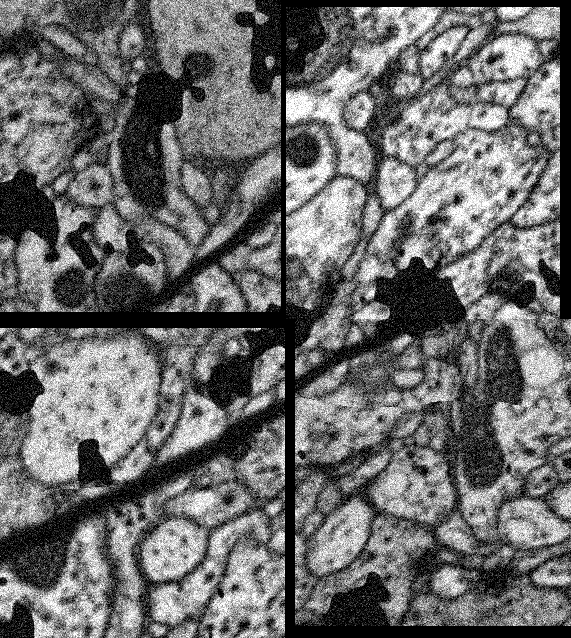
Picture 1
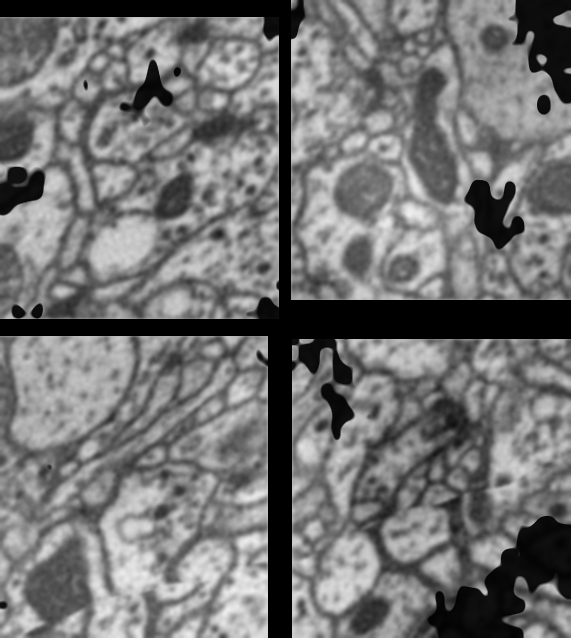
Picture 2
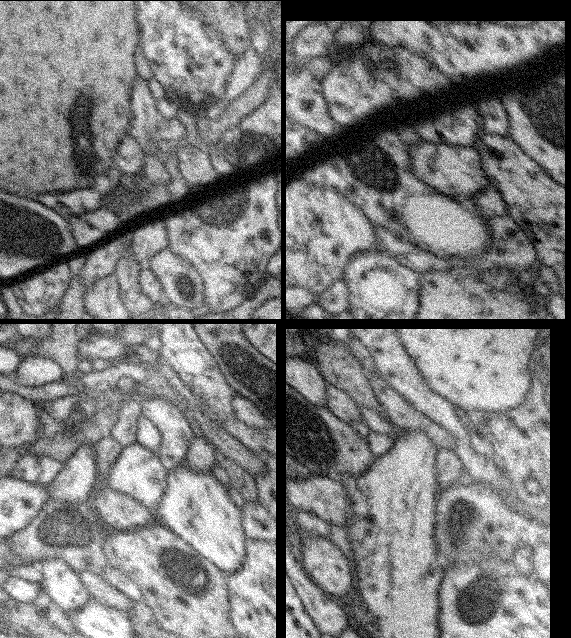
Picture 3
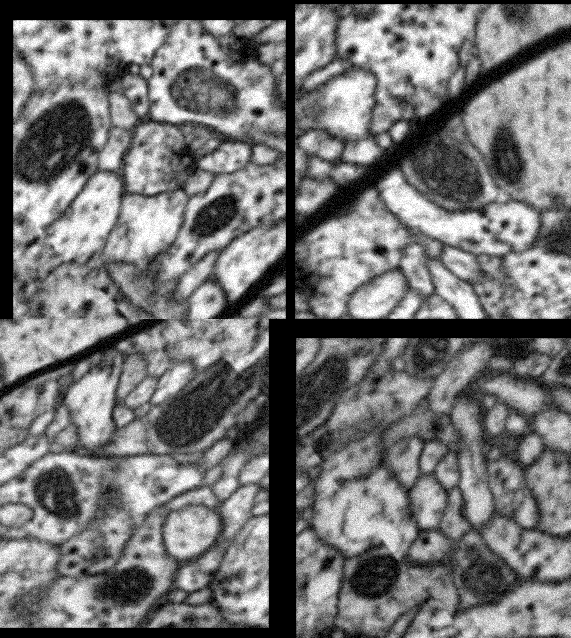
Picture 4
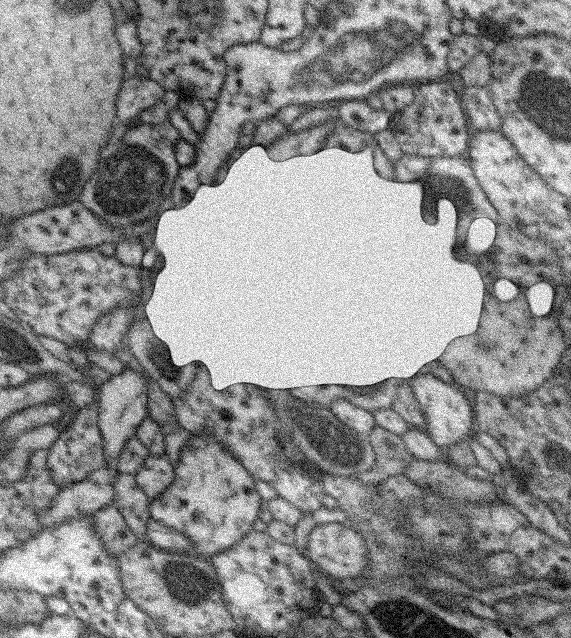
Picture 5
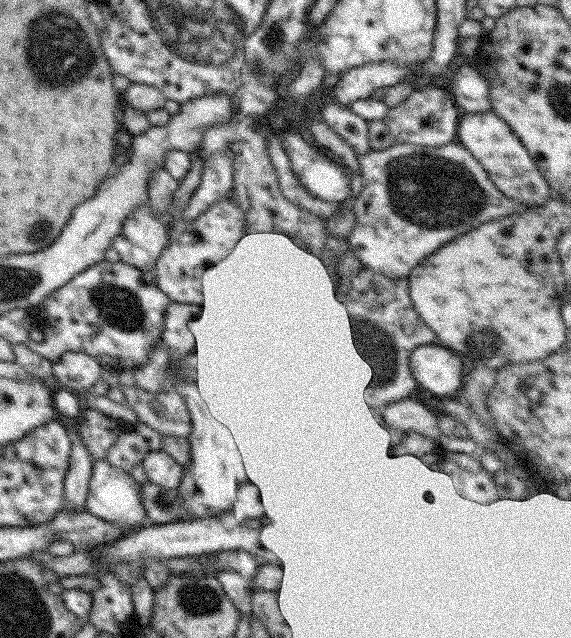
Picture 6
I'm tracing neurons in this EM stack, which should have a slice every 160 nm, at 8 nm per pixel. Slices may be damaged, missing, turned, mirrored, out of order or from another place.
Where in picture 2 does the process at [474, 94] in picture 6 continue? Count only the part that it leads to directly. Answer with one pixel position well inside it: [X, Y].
[70, 117]

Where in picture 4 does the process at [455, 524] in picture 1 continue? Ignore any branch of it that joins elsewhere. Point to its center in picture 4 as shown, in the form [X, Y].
[431, 546]

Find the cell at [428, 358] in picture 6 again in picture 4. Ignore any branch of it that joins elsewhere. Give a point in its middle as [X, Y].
[90, 404]

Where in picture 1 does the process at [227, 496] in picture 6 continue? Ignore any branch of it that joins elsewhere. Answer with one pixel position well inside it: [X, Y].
[340, 539]

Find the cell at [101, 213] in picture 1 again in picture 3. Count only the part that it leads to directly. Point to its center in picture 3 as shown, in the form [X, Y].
[148, 240]

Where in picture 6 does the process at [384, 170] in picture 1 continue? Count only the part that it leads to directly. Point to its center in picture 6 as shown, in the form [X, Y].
[414, 199]

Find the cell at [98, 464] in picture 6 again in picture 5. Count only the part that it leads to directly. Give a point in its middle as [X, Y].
[87, 497]

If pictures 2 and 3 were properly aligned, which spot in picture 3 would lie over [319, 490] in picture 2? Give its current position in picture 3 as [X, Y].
[252, 459]

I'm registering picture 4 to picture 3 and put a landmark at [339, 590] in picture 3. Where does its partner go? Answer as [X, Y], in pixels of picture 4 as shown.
[171, 549]

